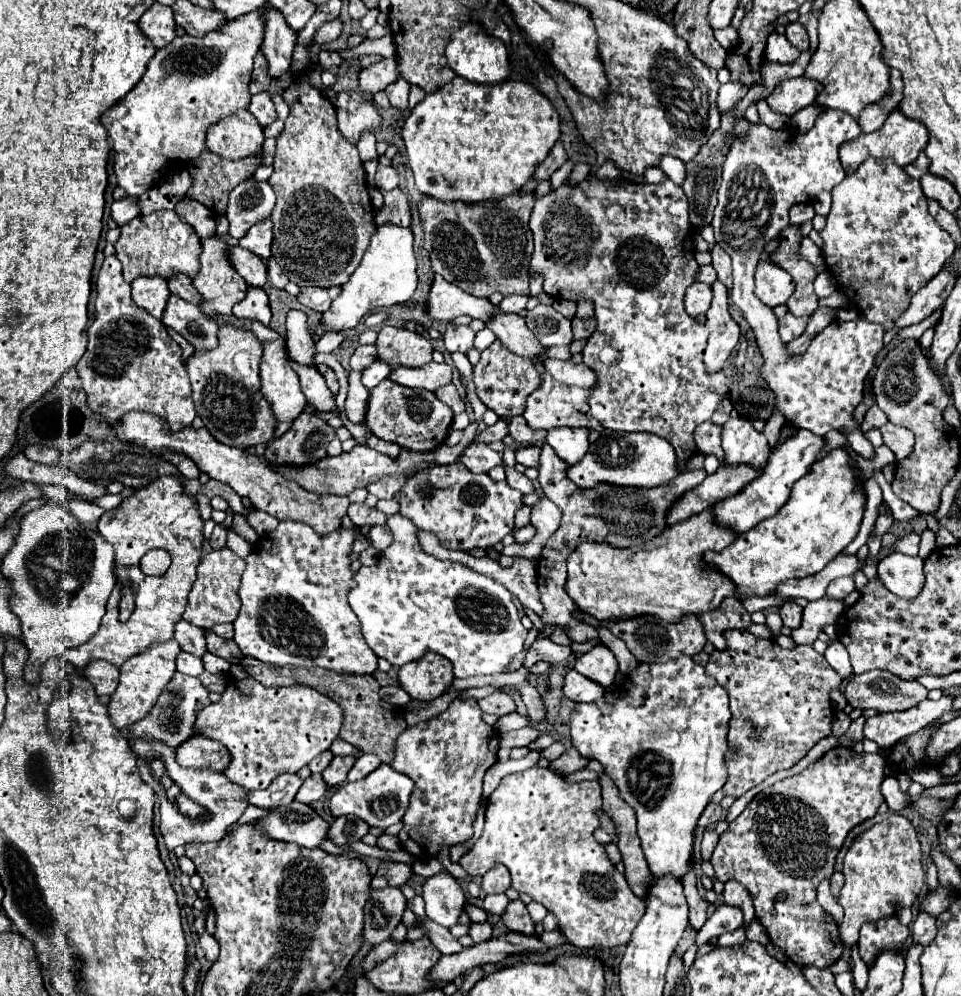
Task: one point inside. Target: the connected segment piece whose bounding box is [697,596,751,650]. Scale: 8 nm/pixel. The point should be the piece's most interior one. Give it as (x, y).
(731, 614)

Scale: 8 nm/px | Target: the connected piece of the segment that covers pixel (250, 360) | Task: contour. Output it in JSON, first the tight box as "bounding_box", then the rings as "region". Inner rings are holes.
{"bounding_box":[185,326,277,448],"region":[[[219,326],[217,332],[219,346],[205,352],[195,352],[187,358],[185,368],[193,388],[193,404],[197,416],[203,420],[209,434],[233,448],[251,448],[257,444],[267,444],[275,438],[277,420],[271,404],[261,394],[259,382],[259,358],[261,342],[249,330],[235,326]]]}

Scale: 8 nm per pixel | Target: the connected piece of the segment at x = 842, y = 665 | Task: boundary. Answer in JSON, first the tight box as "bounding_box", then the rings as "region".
{"bounding_box":[825,642,853,678],"region":[[[835,642],[827,648],[825,652],[825,660],[831,664],[831,668],[841,676],[841,678],[847,678],[853,674],[851,670],[851,662],[849,662],[849,654],[847,650],[843,650],[841,642]]]}

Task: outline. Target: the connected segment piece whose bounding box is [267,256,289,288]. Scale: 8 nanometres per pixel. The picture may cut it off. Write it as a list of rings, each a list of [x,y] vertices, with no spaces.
[[[273,256],[267,260],[267,274],[269,274],[271,284],[273,284],[273,286],[277,286],[277,288],[283,288],[283,286],[289,282],[289,278],[283,274],[283,270],[279,268],[279,264],[275,262],[275,258],[273,258]]]

